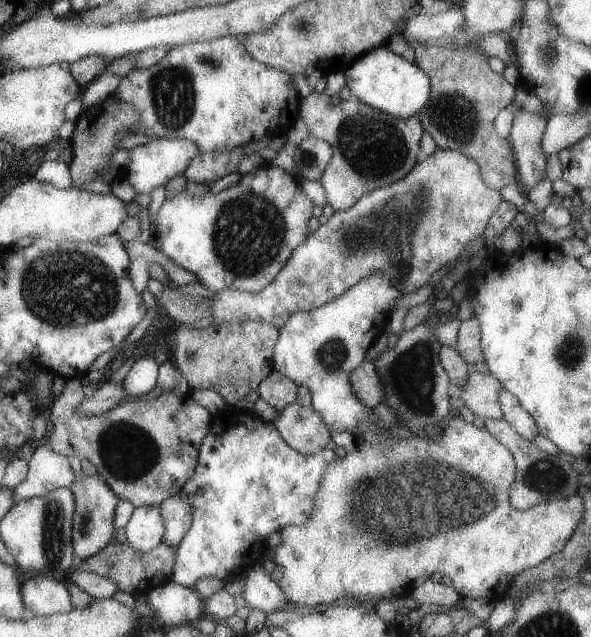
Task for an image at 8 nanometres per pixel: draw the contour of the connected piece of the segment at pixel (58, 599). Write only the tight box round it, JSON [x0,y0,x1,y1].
[20,574,74,617]

